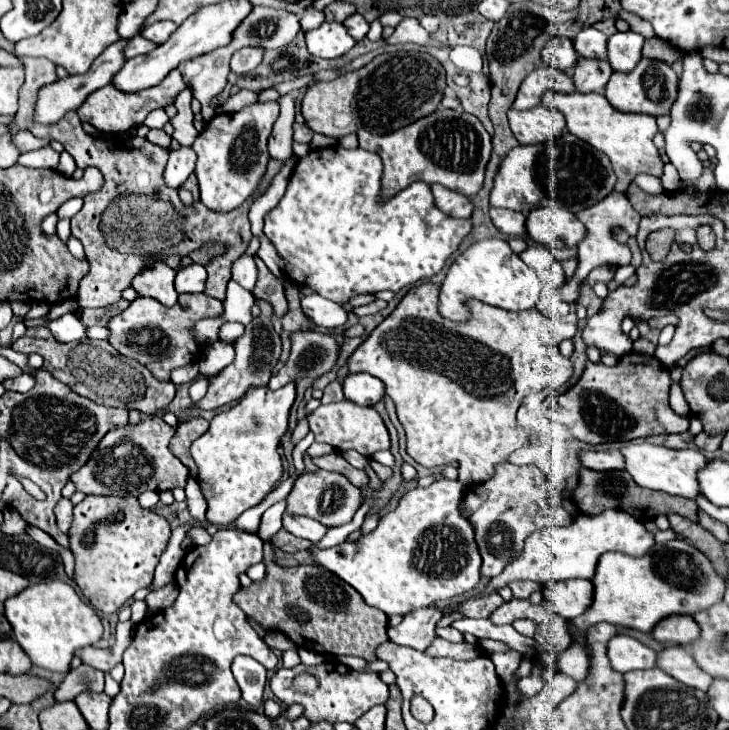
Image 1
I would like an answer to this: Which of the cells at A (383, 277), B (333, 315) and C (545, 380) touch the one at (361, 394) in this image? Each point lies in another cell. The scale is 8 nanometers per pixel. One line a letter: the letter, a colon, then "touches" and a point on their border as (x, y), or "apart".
A: apart
B: apart
C: touches (373, 376)

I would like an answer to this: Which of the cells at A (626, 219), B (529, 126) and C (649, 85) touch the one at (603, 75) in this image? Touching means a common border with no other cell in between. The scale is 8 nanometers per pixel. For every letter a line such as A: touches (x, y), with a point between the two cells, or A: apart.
A: apart
B: apart
C: touches (607, 82)

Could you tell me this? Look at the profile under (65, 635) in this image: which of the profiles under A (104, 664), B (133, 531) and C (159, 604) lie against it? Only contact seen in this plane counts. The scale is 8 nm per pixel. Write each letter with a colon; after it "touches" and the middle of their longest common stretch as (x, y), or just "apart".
A: touches (83, 646)
B: touches (90, 604)
C: apart

